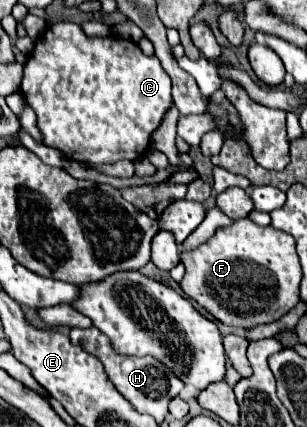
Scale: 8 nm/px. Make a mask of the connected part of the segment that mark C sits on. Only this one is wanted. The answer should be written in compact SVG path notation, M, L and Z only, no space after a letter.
M56 22L46 28L24 64L24 78L20 84L28 106L38 116L44 144L58 148L70 160L78 160L86 166L112 164L122 158L142 158L150 146L152 132L160 126L172 104L170 88L170 76L160 66L160 60L156 56L146 56L136 42L120 36L92 38L74 22Z

